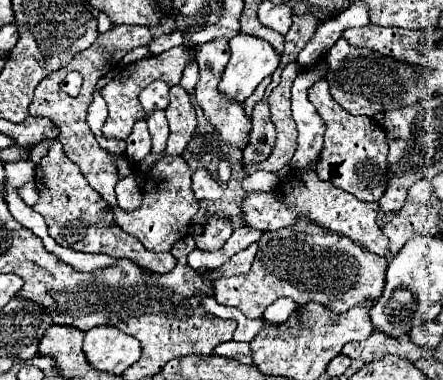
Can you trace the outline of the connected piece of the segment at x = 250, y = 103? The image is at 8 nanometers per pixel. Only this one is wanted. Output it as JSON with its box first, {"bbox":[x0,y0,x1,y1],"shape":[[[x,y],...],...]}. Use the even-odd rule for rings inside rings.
{"bbox":[244,77,270,117],"shape":[[[266,77],[266,79],[258,85],[258,89],[244,101],[244,113],[246,113],[246,117],[252,117],[252,109],[254,109],[254,105],[264,97],[264,91],[266,91],[268,85],[270,85],[270,77]]]}

